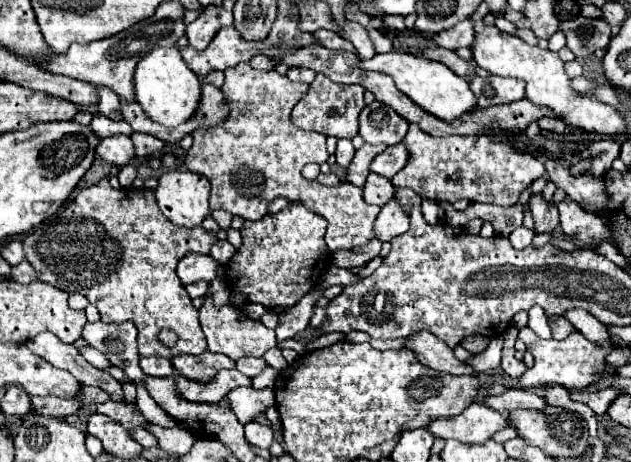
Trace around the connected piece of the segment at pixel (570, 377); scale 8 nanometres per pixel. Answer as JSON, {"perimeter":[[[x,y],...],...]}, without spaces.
{"perimeter":[[[526,326],[519,330],[518,338],[527,344],[527,350],[535,358],[535,366],[517,380],[519,386],[515,386],[515,388],[519,388],[519,390],[545,386],[545,384],[561,384],[569,390],[583,390],[585,386],[589,386],[593,376],[603,370],[607,350],[589,342],[581,332],[573,332],[565,340],[539,340],[535,336],[535,332]]]}

